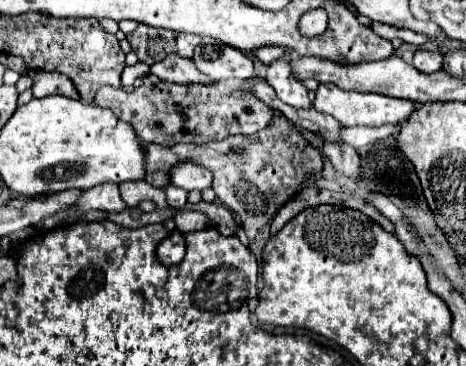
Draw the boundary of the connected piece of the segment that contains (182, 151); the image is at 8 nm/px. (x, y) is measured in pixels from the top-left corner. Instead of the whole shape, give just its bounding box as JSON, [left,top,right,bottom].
[146,111,324,239]

